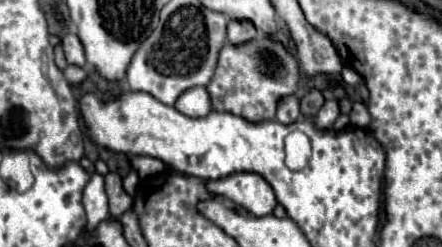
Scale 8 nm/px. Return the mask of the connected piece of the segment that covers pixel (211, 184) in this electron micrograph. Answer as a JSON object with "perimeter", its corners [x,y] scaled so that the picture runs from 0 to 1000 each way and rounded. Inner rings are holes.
{"perimeter":[[[541,696],[514,713],[509,729],[473,729],[464,753],[477,785],[523,810],[532,834],[572,874],[604,874],[627,834],[618,761],[586,704]]]}

